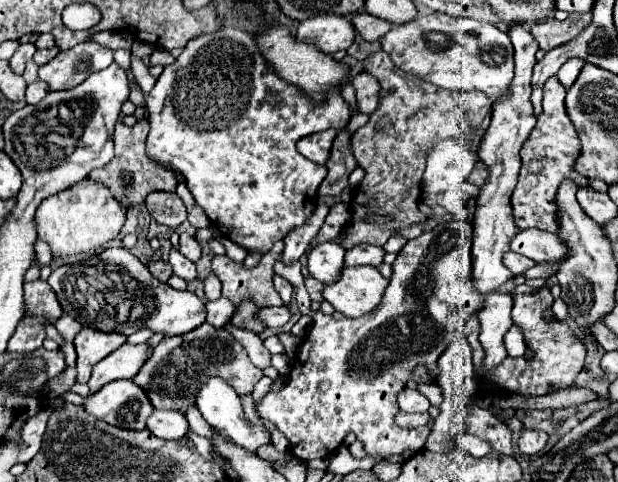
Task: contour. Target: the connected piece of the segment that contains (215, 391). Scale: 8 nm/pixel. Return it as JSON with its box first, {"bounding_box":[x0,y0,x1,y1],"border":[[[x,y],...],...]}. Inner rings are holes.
{"bounding_box":[196,378,270,452],"border":[[[208,378],[206,382],[198,384],[198,390],[196,390],[196,406],[202,412],[204,420],[212,428],[218,428],[226,438],[230,438],[238,446],[246,448],[248,452],[256,452],[258,446],[270,442],[270,434],[268,432],[264,432],[264,430],[248,424],[248,420],[244,418],[244,412],[242,412],[240,396],[236,394],[234,388],[230,388],[228,382],[222,382],[222,378]]]}

